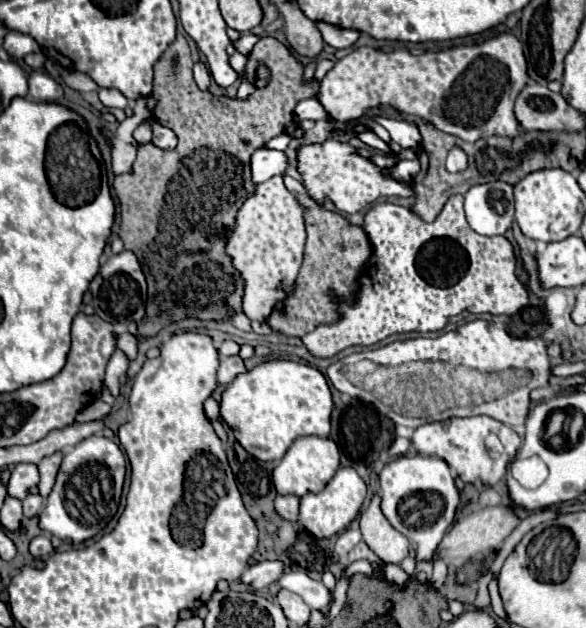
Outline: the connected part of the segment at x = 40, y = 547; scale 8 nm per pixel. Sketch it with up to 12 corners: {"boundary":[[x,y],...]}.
{"boundary":[[38,536],[30,544],[32,556],[52,554],[48,536]]}

